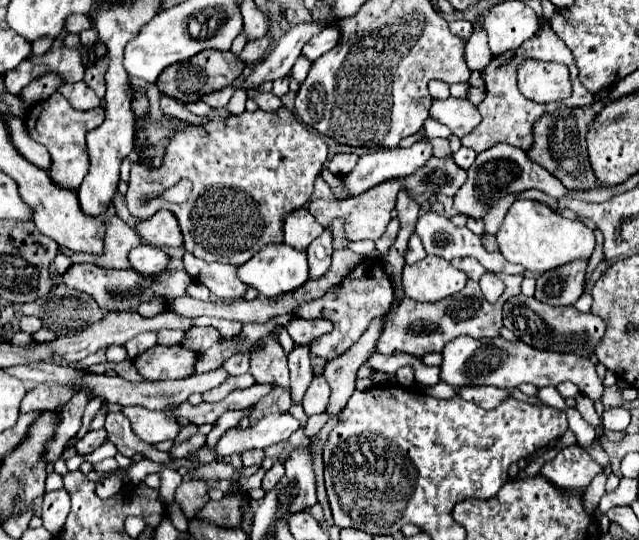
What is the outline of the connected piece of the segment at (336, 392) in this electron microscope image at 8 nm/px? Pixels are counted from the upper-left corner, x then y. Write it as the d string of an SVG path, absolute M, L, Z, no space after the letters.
M375 317L353 347L349 347L343 355L335 357L325 365L323 377L331 387L331 399L325 411L329 417L337 417L341 409L347 405L351 393L355 391L357 371L371 357L371 353L375 353L375 343L379 339L377 335L381 329L383 329L383 317Z

